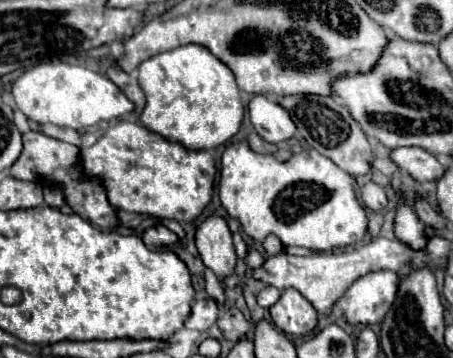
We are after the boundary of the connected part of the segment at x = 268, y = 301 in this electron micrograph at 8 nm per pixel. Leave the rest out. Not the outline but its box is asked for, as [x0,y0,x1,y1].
[258,287,280,309]

